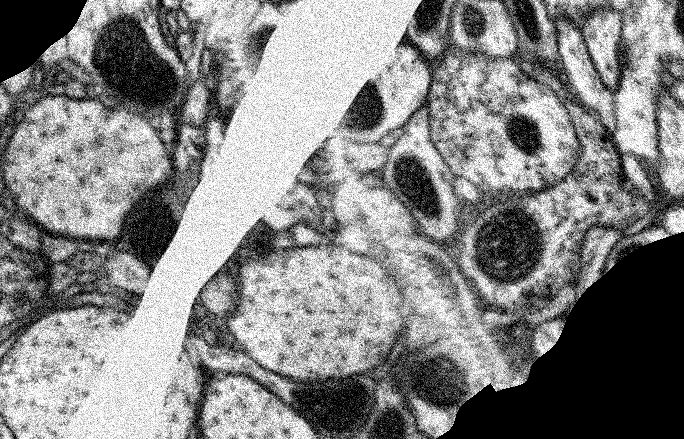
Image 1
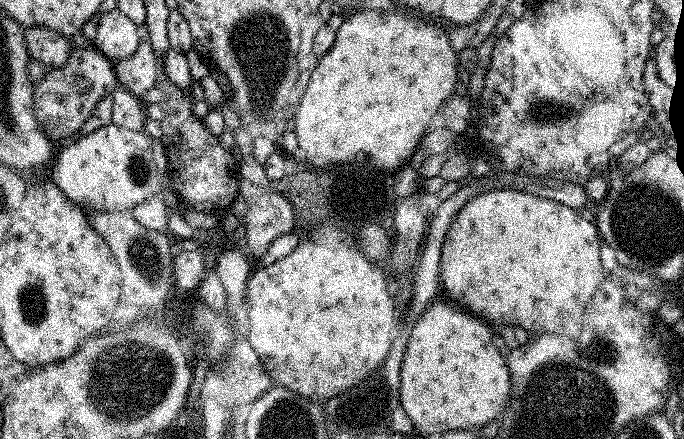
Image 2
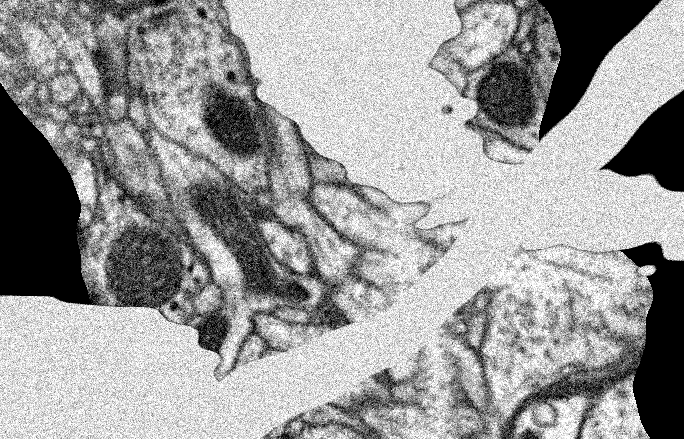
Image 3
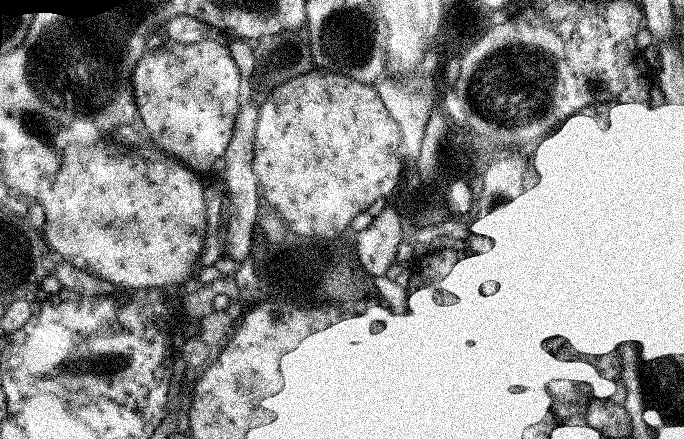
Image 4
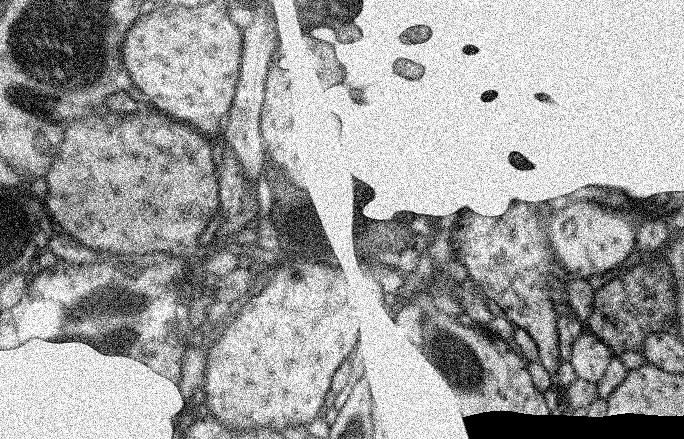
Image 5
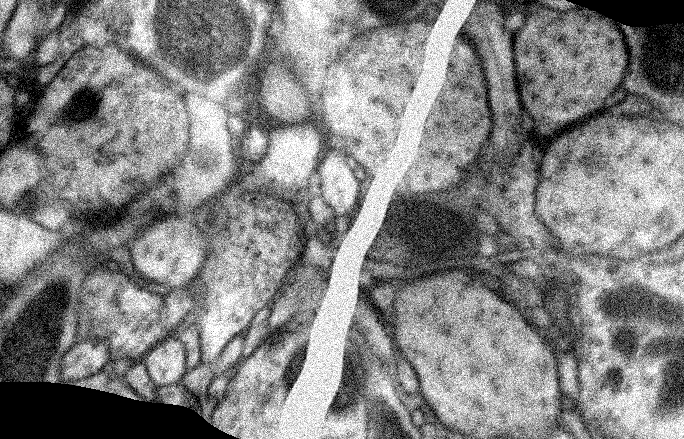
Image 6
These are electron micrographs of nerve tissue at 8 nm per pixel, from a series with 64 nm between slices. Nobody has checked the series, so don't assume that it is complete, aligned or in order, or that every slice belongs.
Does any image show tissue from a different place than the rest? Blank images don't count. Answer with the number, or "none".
3

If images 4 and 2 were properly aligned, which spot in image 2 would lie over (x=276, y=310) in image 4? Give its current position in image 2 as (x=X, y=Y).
(x=372, y=159)

